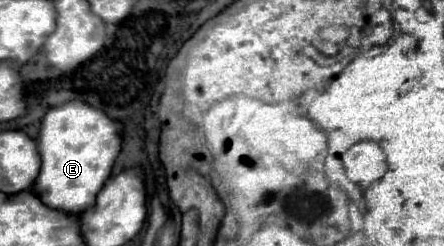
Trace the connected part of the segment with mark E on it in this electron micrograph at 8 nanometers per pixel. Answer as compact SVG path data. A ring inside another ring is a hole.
M73 99L61 107L49 109L37 137L41 173L33 185L33 191L51 209L83 213L85 209L93 207L97 193L109 179L113 163L121 151L121 143L123 125L81 99Z

